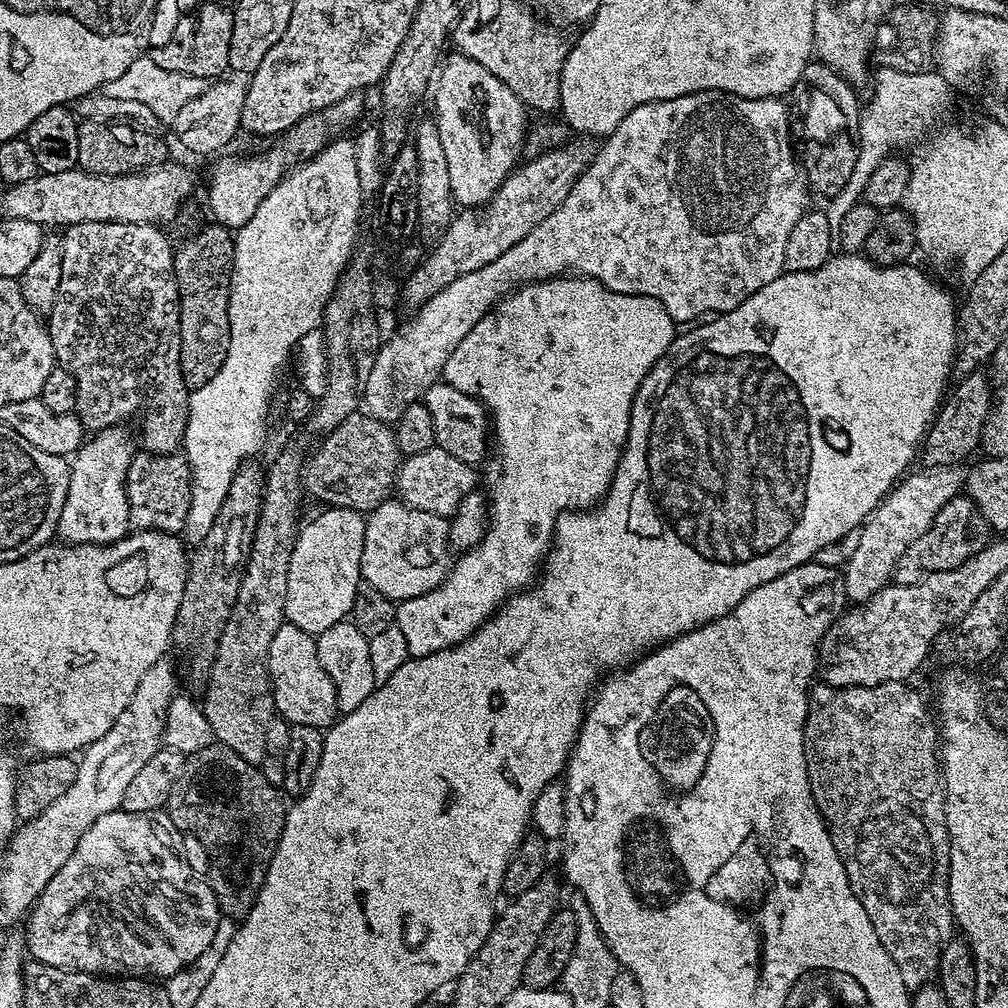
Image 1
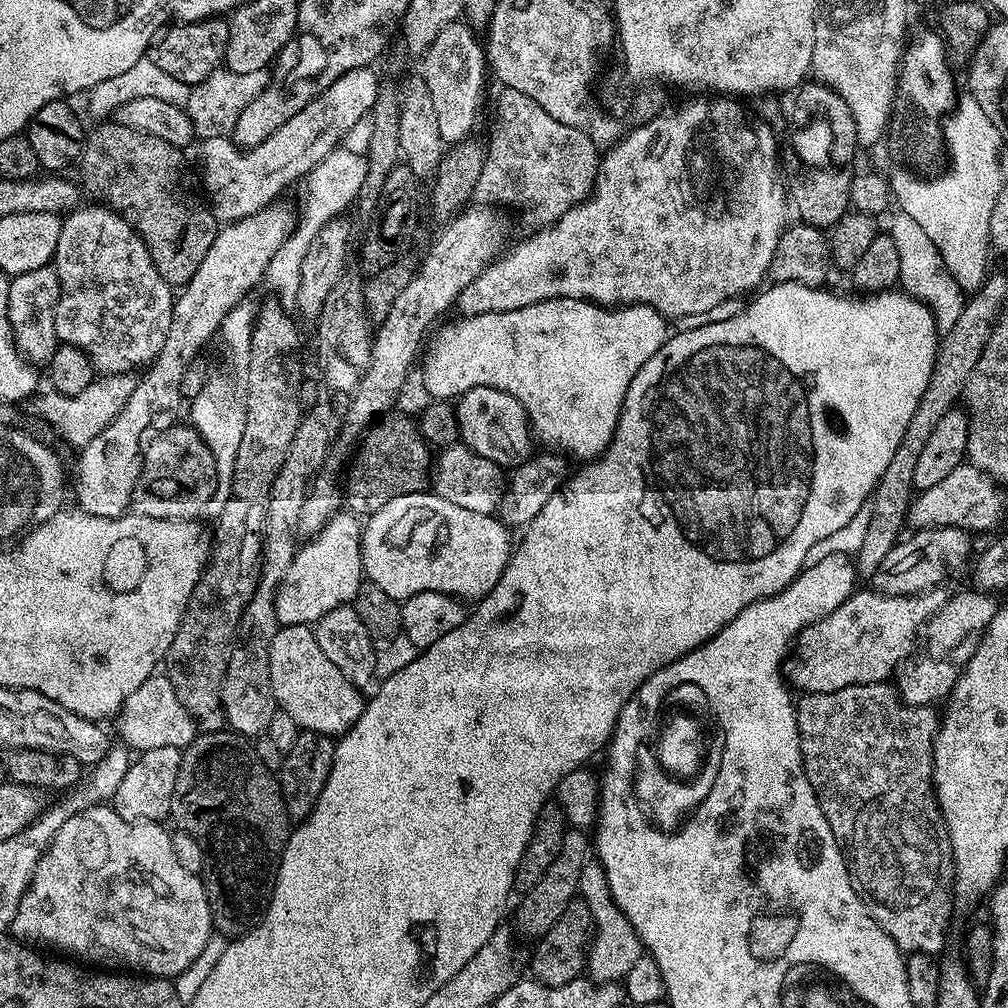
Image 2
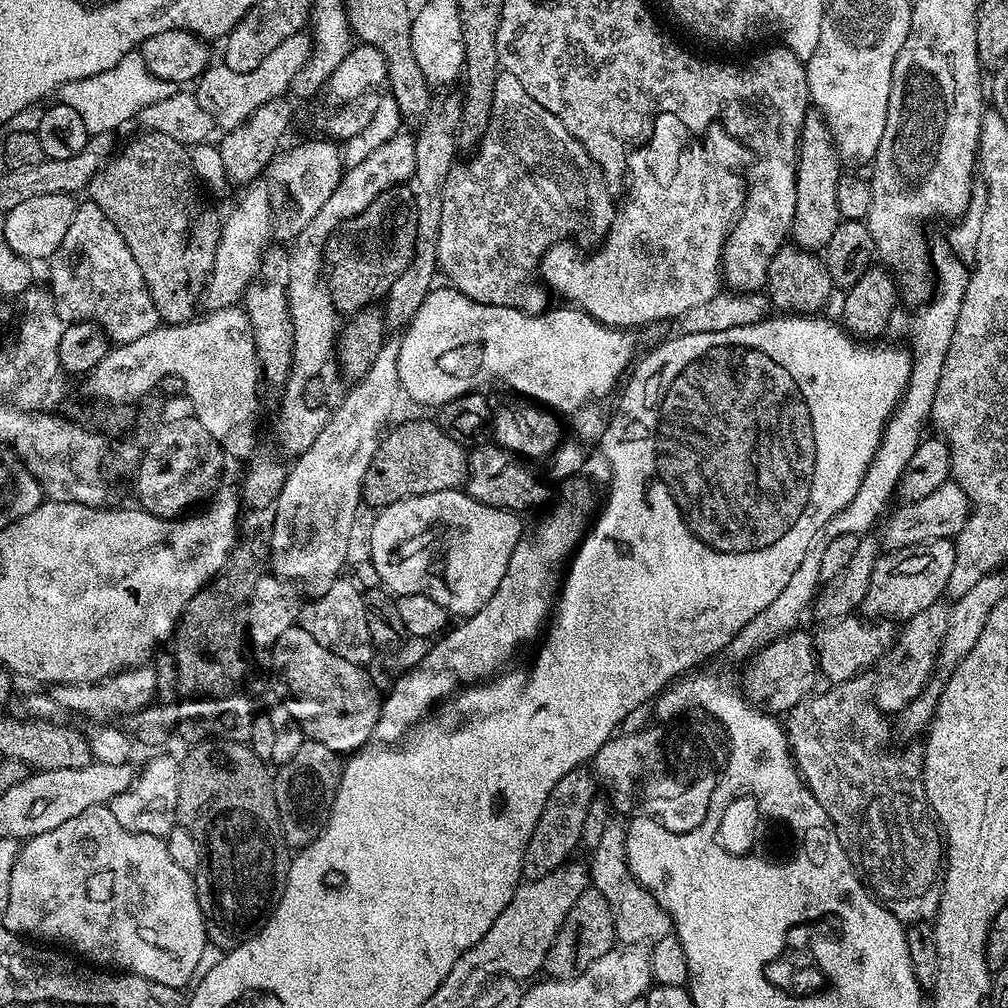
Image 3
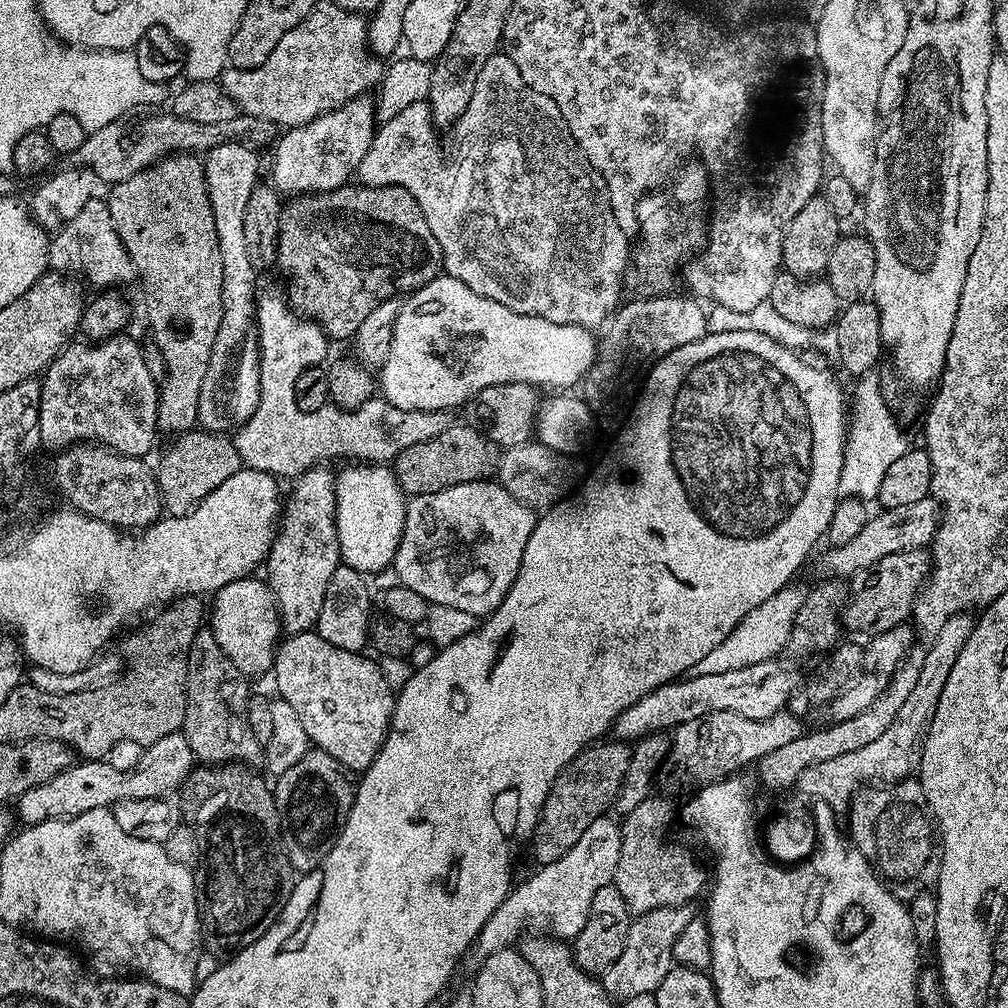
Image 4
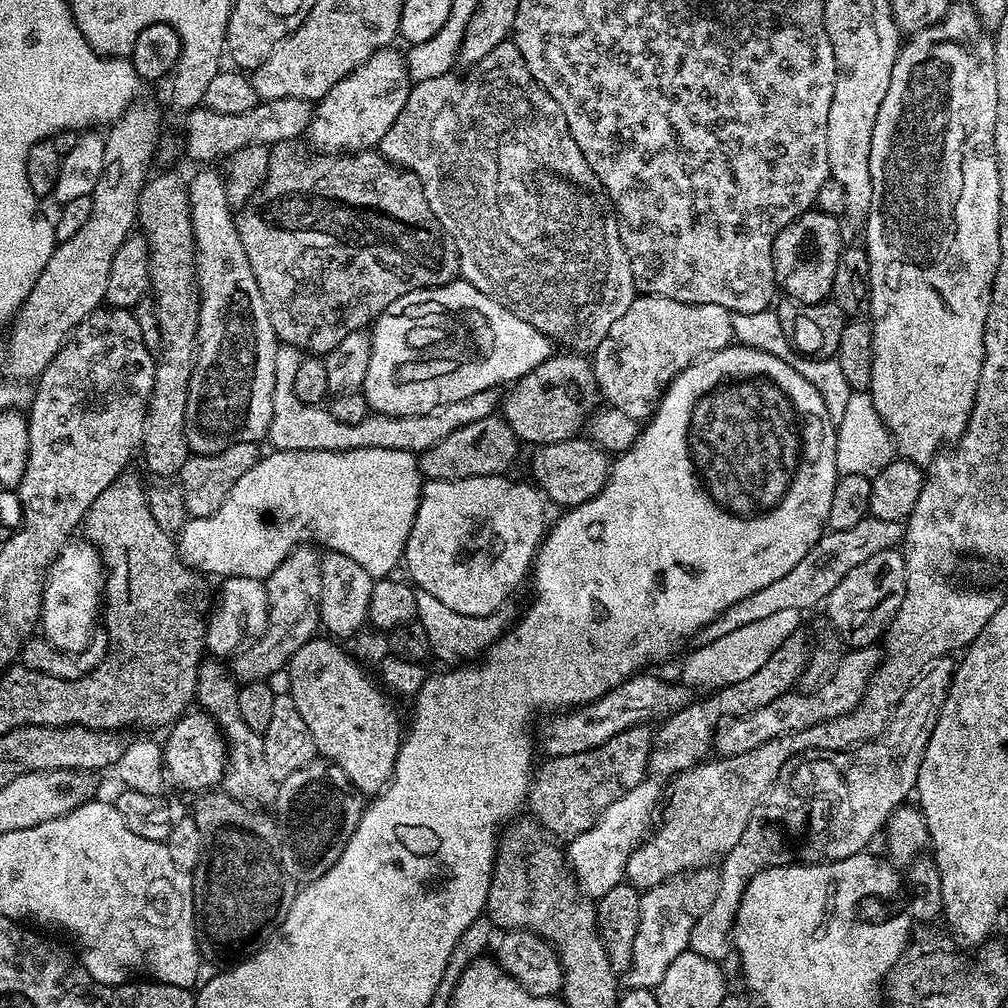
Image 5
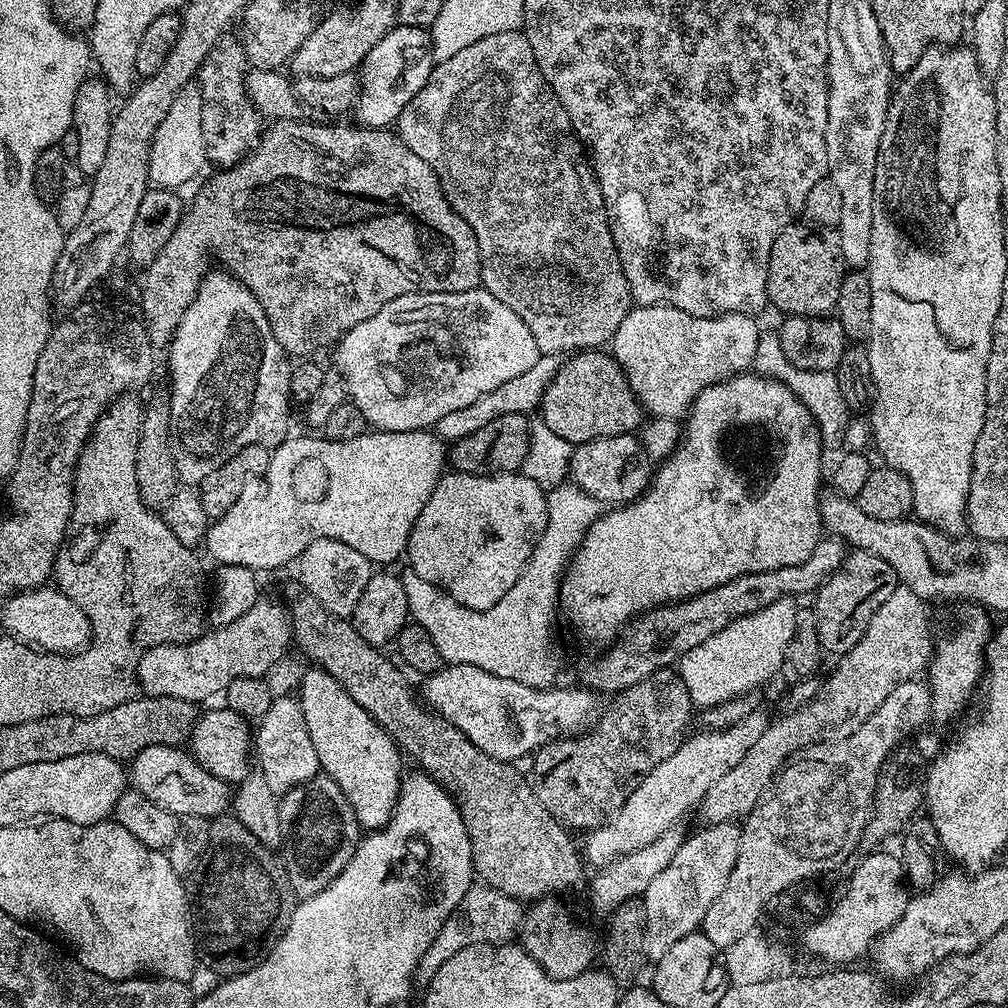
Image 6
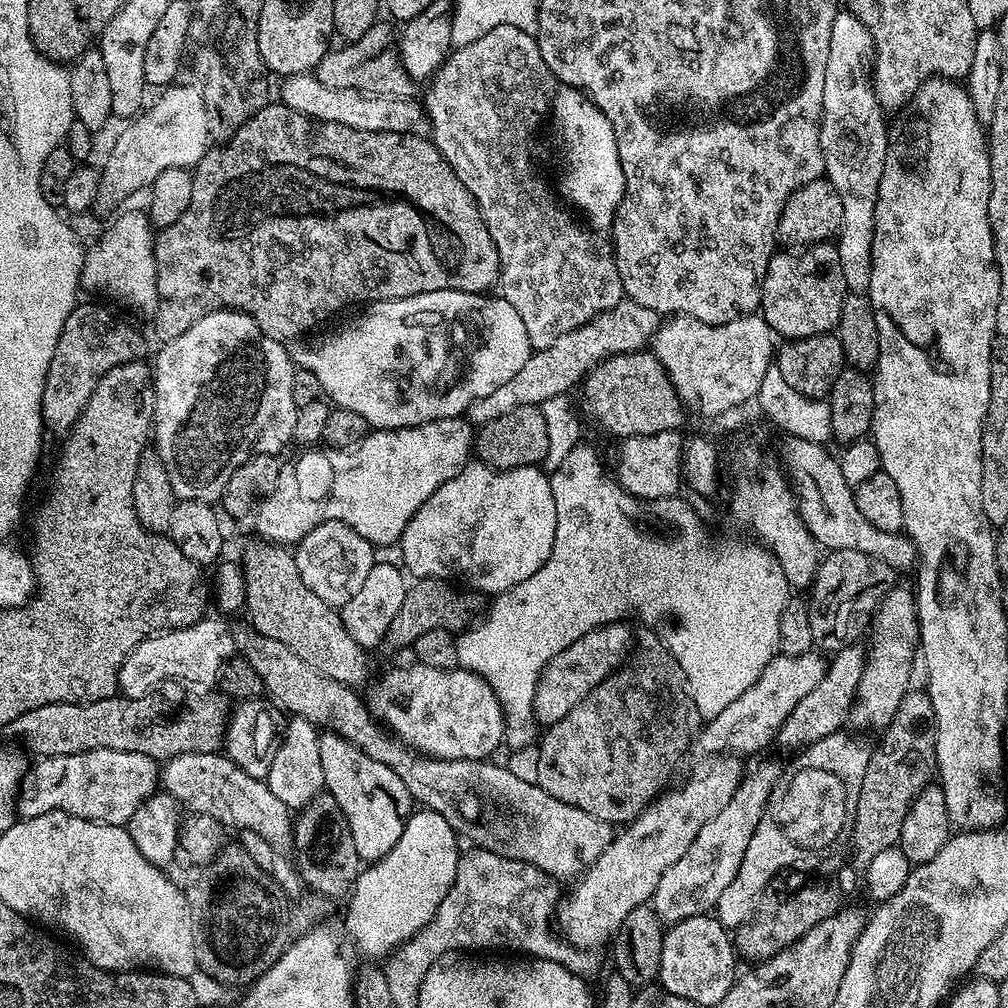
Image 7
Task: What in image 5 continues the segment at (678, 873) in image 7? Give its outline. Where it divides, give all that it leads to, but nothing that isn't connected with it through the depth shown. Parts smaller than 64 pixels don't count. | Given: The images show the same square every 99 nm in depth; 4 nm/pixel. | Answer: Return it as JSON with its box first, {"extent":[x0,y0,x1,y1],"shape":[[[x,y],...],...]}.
{"extent":[622,866,720,990],"shape":[[[705,866],[678,876],[671,876],[658,886],[649,888],[640,898],[640,921],[638,934],[634,937],[634,958],[632,967],[623,973],[622,984],[625,989],[646,988],[654,990],[658,982],[662,982],[662,974],[666,974],[670,962],[678,958],[678,954],[689,951],[690,930],[694,930],[694,922],[702,918],[702,913],[708,909],[710,902],[714,902],[714,894],[718,894],[720,873],[715,867]]]}

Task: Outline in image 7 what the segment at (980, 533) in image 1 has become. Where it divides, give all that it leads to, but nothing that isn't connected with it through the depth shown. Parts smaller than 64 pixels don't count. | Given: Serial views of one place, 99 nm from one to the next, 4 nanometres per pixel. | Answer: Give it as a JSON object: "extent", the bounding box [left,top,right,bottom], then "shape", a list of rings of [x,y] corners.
{"extent":[807,550,897,654],"shape":[[[862,550],[828,552],[810,585],[812,596],[807,597],[813,645],[825,653],[835,654],[857,643],[859,636],[869,631],[876,608],[897,580],[897,573],[886,562],[862,554]]]}

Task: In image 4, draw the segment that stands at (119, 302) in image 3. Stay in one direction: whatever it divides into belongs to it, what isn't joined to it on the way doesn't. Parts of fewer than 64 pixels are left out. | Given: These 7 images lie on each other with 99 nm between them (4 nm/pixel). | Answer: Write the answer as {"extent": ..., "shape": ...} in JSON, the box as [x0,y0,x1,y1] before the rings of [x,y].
{"extent":[48,196,134,290],"shape":[[[95,196],[49,239],[48,263],[61,274],[85,276],[96,290],[112,290],[120,286],[116,284],[124,284],[134,276],[132,257],[127,252],[108,252],[120,247],[120,236],[116,233],[116,223],[110,218],[108,203],[103,197]]]}

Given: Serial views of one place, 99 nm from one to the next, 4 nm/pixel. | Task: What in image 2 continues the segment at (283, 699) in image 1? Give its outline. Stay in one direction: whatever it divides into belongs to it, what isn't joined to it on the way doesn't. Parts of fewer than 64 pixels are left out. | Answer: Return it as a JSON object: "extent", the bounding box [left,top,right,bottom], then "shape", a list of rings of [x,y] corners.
{"extent":[270,624,366,738],"shape":[[[307,624],[277,627],[270,646],[270,682],[279,711],[290,714],[303,731],[321,732],[339,738],[350,731],[364,713],[366,703],[361,689],[355,688],[322,654],[315,631]]]}

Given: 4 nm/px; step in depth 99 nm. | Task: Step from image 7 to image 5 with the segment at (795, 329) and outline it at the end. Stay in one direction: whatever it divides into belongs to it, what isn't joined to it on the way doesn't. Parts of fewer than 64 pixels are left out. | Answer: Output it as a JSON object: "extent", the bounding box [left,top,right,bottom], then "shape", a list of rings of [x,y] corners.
{"extent":[772,210,846,304],"shape":[[[809,210],[804,212],[797,220],[790,222],[774,238],[774,250],[772,251],[772,261],[774,262],[774,274],[779,291],[787,299],[796,300],[800,304],[823,304],[832,295],[834,286],[834,274],[838,274],[838,258],[843,254],[846,241],[840,237],[841,221],[835,216],[826,214],[819,210]]]}

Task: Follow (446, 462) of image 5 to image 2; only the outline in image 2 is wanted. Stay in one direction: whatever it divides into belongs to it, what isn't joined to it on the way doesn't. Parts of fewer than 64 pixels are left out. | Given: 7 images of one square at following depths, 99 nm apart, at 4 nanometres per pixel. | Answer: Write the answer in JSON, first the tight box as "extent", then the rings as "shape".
{"extent":[342,410,433,518],"shape":[[[393,410],[380,417],[363,433],[360,449],[348,468],[348,481],[342,484],[342,500],[347,511],[360,518],[373,516],[390,498],[423,492],[430,484],[433,449],[425,442],[417,421]]]}

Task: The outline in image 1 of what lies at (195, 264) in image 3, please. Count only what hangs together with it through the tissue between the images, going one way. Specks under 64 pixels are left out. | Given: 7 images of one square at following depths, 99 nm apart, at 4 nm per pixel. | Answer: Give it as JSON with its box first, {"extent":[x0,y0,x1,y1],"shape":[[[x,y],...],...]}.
{"extent":[78,121,168,176],"shape":[[[83,121],[78,130],[78,165],[84,171],[99,176],[121,176],[127,172],[143,172],[145,168],[165,163],[168,148],[156,137],[155,131],[141,128],[131,122]]]}

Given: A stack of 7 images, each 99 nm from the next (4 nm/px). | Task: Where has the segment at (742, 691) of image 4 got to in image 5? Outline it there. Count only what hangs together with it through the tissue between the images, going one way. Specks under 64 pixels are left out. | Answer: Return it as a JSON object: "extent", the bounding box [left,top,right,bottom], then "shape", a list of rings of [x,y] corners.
{"extent":[543,674,690,758],"shape":[[[637,674],[617,688],[611,688],[607,694],[591,704],[581,704],[580,707],[563,714],[553,715],[549,719],[553,720],[544,728],[543,755],[551,758],[594,750],[626,730],[652,722],[648,720],[659,721],[661,718],[673,716],[690,703],[689,689],[683,683],[667,684],[656,676],[648,675],[652,674]]]}

